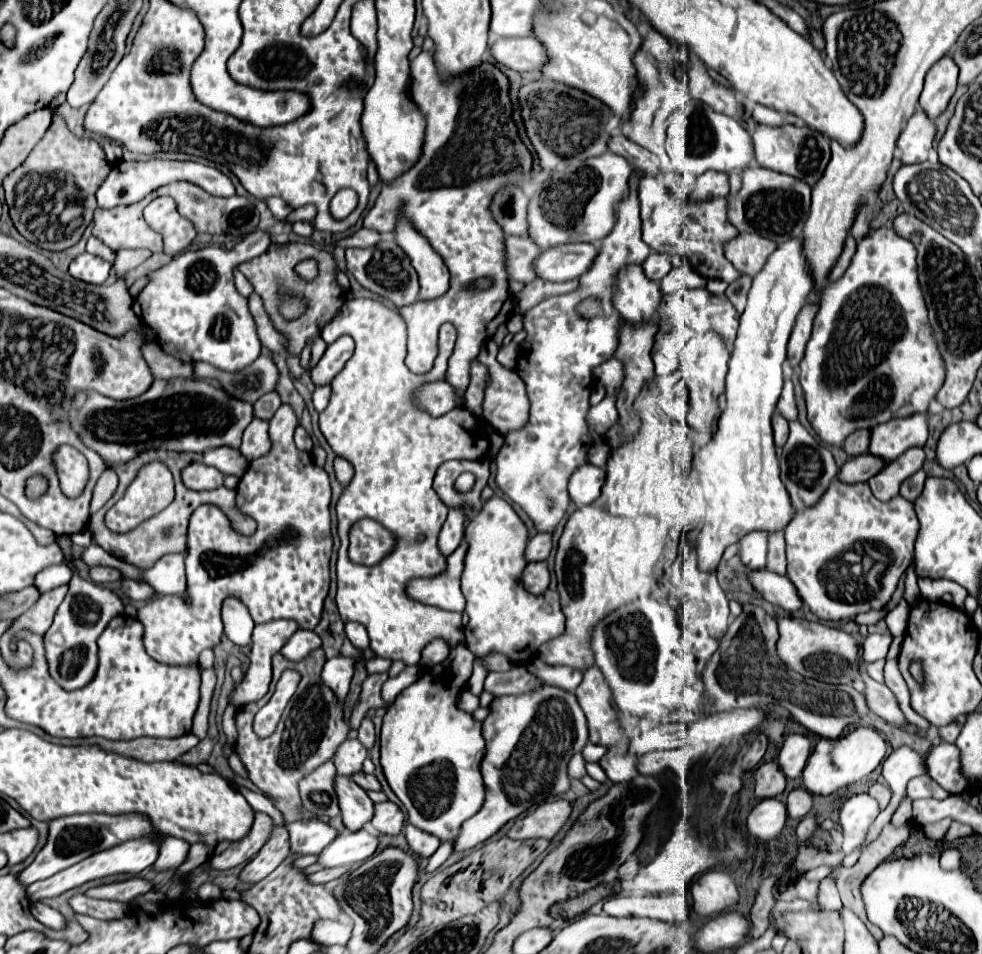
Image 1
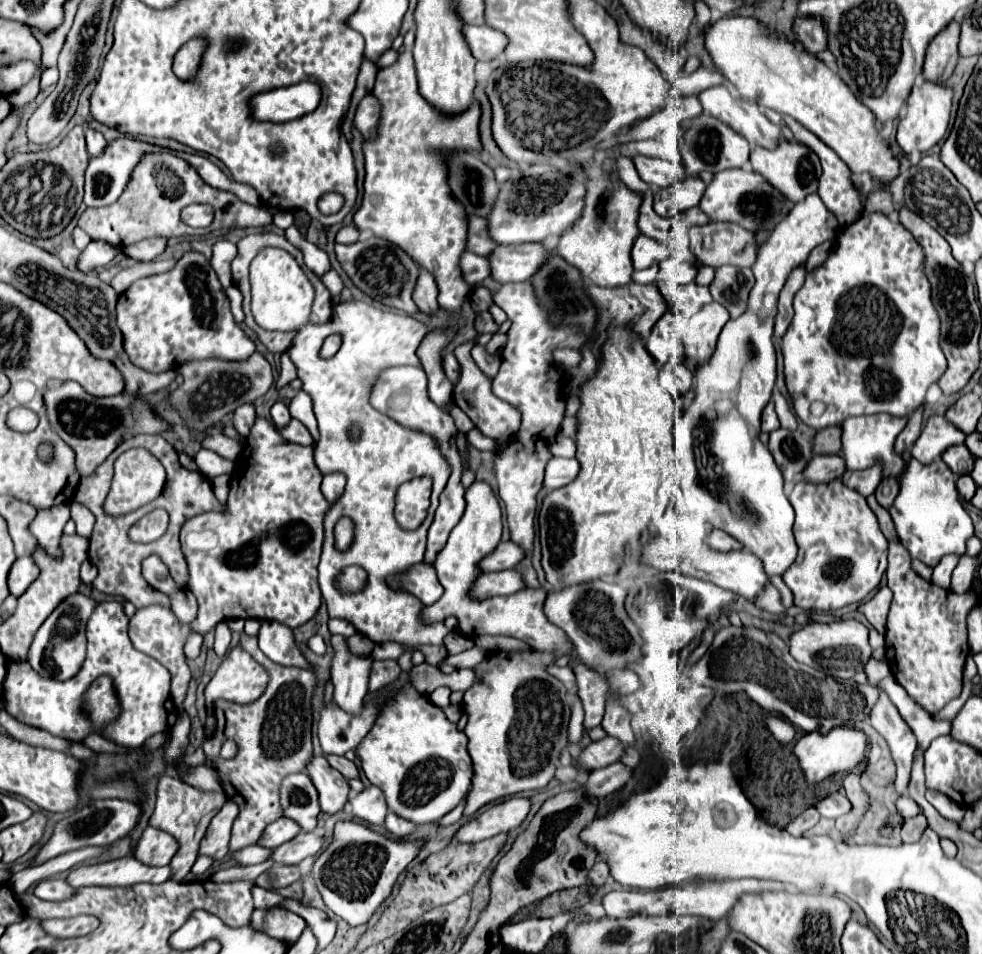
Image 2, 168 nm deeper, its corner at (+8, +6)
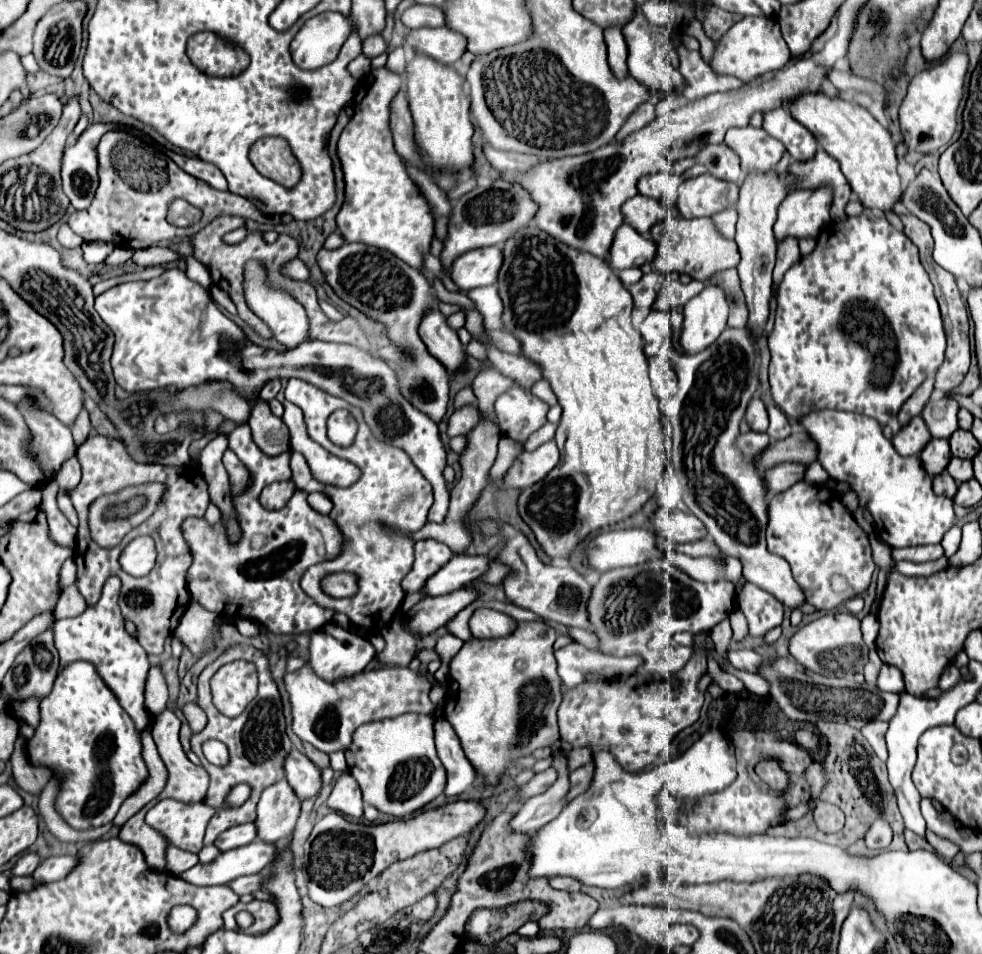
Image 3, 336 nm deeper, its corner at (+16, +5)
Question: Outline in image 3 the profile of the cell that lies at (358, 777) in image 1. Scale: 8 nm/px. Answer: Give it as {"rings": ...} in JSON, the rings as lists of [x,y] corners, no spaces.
{"rings":[[[302,742],[304,744],[304,754],[318,766],[318,768],[328,768],[330,766],[330,762],[328,762],[328,756],[324,754],[324,752],[320,752],[320,750],[316,750],[312,744],[308,744],[308,742]]]}

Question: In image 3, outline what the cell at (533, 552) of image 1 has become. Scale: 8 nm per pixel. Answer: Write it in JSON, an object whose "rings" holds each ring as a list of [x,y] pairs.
{"rings":[[[464,554],[452,556],[420,588],[422,596],[432,598],[432,596],[442,596],[442,594],[460,590],[464,584],[476,580],[476,576],[480,576],[480,572],[484,572],[484,568],[488,568],[488,560],[490,558],[486,558],[486,556],[464,556]]]}

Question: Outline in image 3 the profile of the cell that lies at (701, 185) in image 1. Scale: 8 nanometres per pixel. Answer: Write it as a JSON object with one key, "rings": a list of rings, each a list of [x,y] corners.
{"rings":[[[636,194],[634,198],[624,202],[622,216],[628,226],[632,226],[638,234],[646,236],[652,224],[668,218],[668,208],[664,208],[664,204],[656,204],[656,200],[648,200],[646,196]]]}

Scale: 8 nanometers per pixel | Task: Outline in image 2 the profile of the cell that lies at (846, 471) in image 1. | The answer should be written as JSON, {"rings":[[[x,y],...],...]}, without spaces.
{"rings":[[[816,455],[816,459],[808,465],[808,471],[804,471],[806,479],[812,483],[830,483],[840,479],[844,473],[846,461],[840,455]]]}

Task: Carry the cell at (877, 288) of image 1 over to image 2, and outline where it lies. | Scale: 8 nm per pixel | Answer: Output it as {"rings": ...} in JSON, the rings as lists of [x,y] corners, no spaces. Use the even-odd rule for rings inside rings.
{"rings":[[[882,213],[862,215],[852,227],[838,231],[832,255],[816,271],[808,273],[804,287],[794,299],[794,319],[782,339],[784,375],[796,415],[812,429],[840,425],[848,417],[890,413],[910,415],[924,403],[926,389],[946,371],[946,357],[940,349],[940,319],[930,301],[930,287],[922,267],[922,247],[900,223],[888,221]],[[914,349],[918,353],[914,353]],[[880,375],[880,379],[872,379]],[[886,375],[886,377],[882,377]],[[872,383],[892,383],[872,389]],[[814,403],[816,415],[811,413]]]}

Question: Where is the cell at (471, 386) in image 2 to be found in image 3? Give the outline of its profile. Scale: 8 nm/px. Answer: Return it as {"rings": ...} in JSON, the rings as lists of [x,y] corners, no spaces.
{"rings":[[[464,406],[460,410],[456,410],[450,420],[448,420],[448,438],[454,438],[454,436],[462,436],[464,432],[472,430],[472,426],[476,426],[478,422],[478,410],[474,406]]]}

